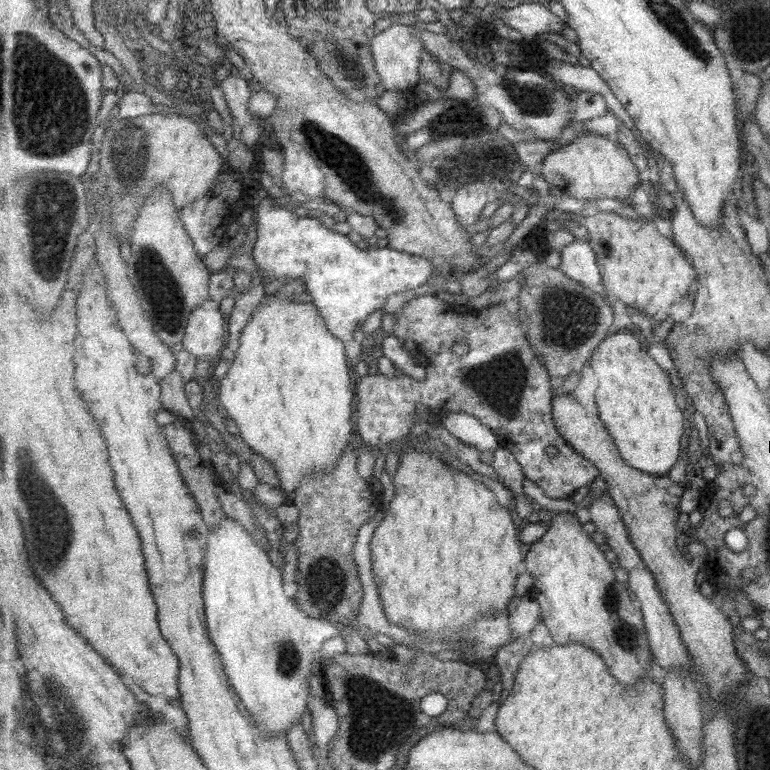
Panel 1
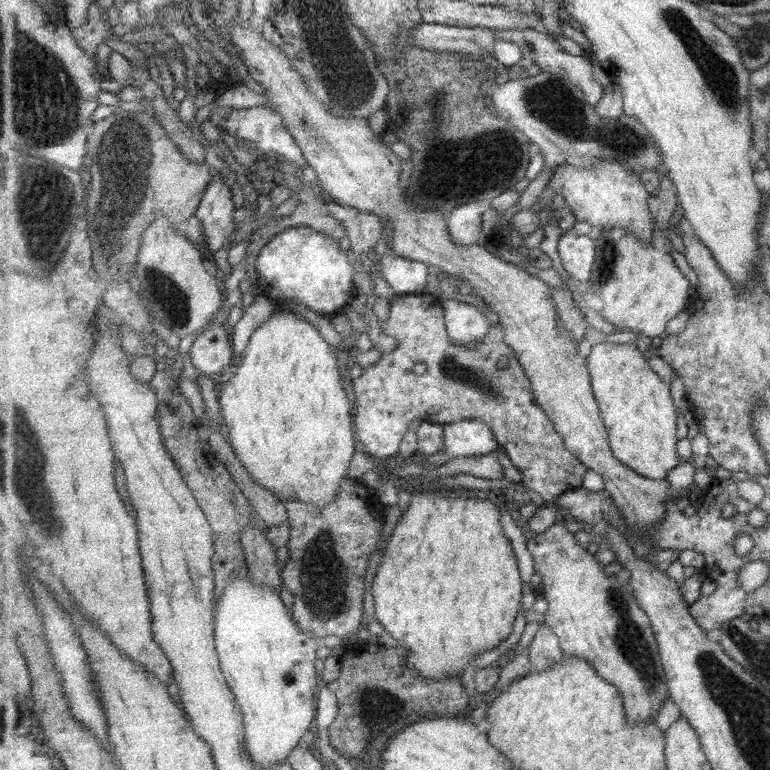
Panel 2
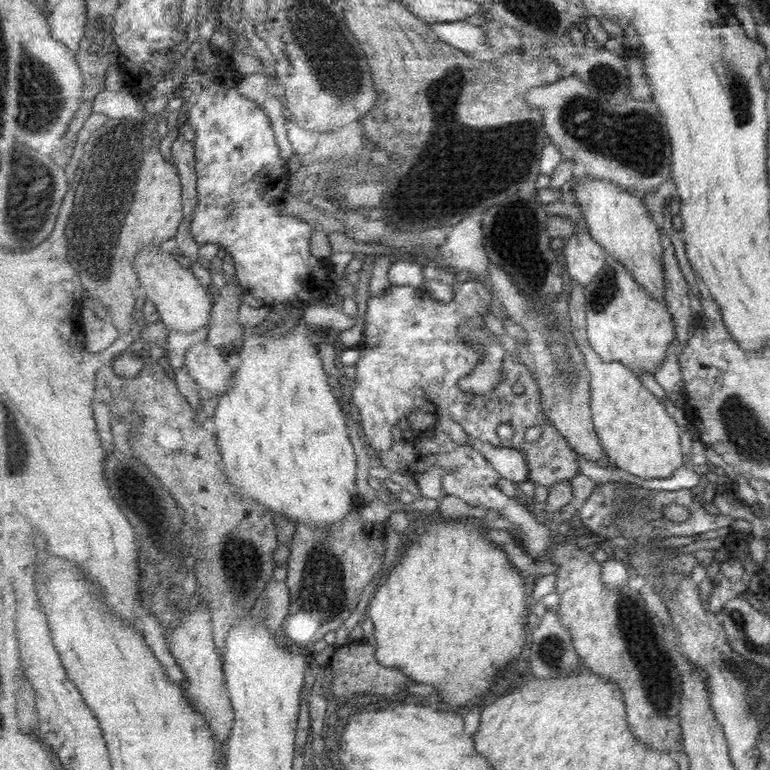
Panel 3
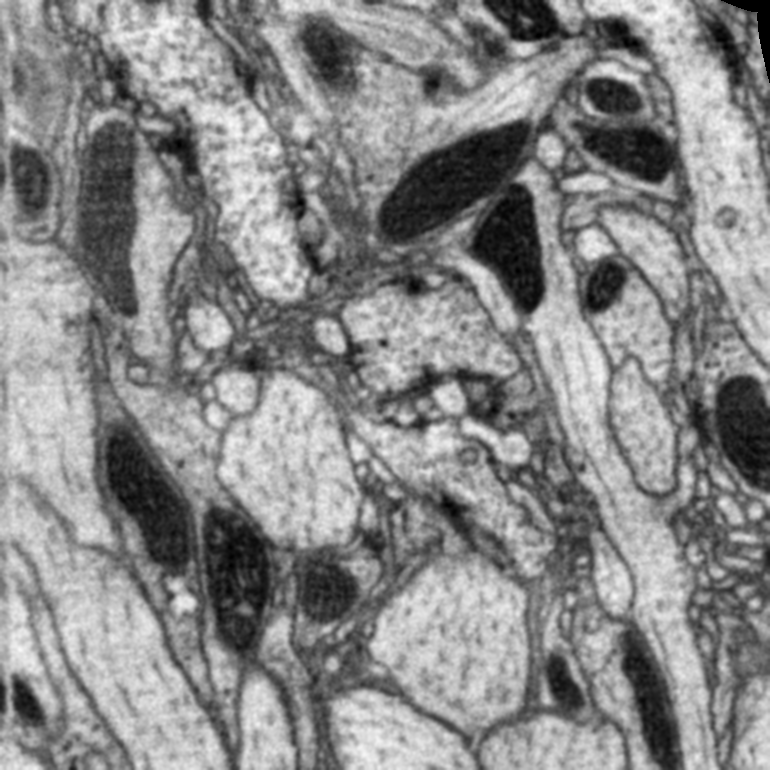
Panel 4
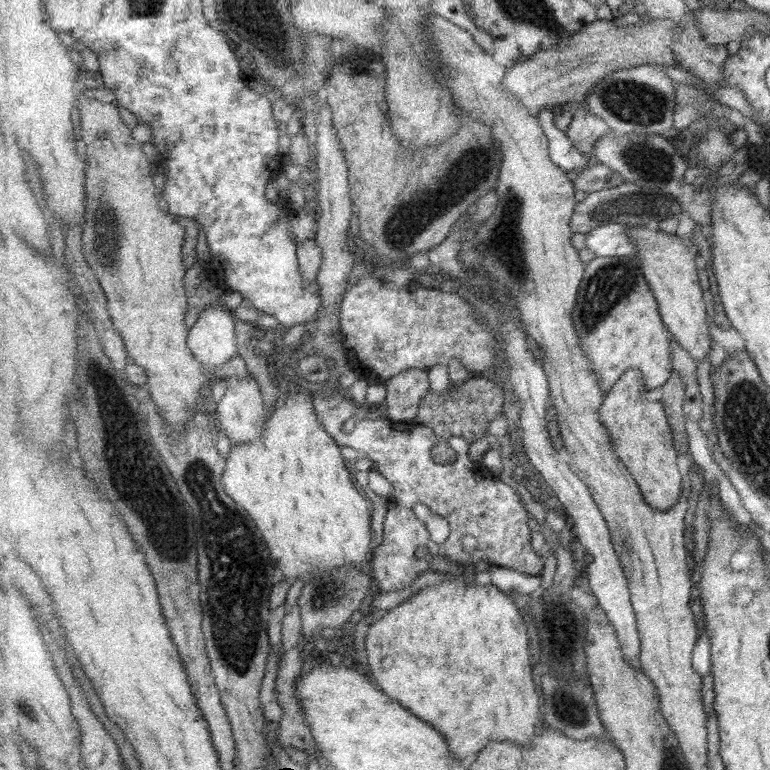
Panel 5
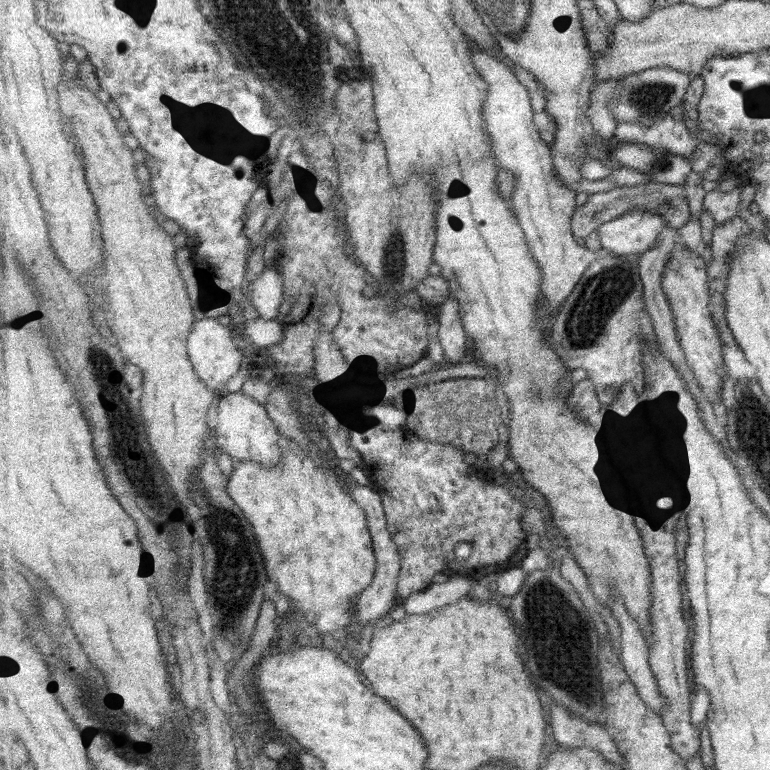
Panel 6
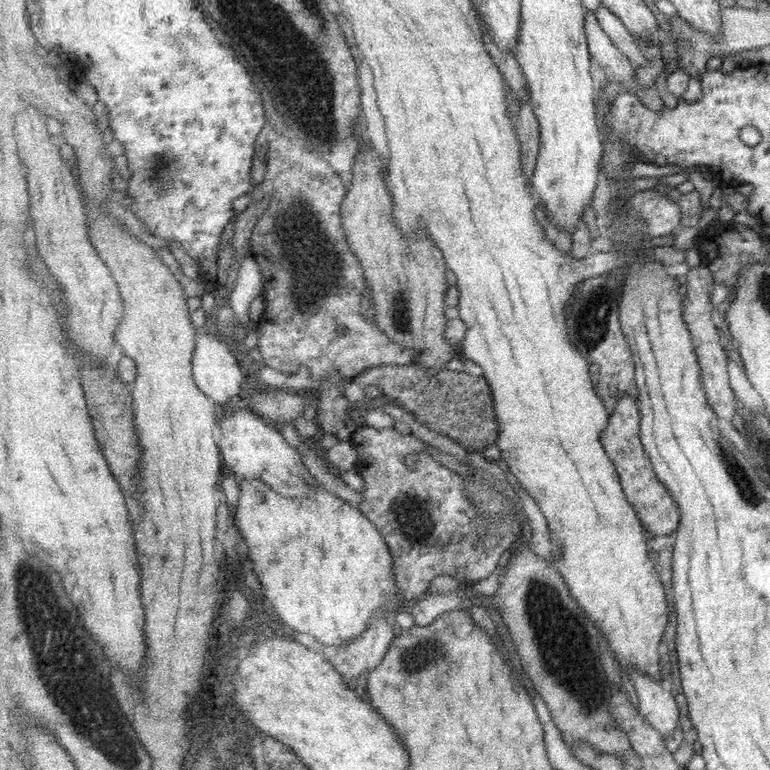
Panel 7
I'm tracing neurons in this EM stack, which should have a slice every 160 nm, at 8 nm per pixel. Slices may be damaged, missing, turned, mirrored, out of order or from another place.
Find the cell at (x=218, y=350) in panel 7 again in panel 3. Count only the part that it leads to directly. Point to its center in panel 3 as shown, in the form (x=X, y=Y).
(x=184, y=303)

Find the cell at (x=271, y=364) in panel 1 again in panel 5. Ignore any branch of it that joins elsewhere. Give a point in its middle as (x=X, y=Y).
(x=297, y=486)

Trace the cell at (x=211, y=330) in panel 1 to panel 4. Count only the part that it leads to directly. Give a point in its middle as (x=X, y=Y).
(x=238, y=388)

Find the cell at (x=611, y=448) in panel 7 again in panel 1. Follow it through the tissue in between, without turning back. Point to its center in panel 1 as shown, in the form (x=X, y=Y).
(x=635, y=398)

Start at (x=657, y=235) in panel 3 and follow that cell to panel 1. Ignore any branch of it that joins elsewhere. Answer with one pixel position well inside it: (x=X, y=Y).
(x=596, y=167)

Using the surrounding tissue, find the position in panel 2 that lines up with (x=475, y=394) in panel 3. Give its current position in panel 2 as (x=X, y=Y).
(x=474, y=388)

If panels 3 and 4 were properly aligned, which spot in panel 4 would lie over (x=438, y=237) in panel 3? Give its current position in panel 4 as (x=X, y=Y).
(x=433, y=239)

